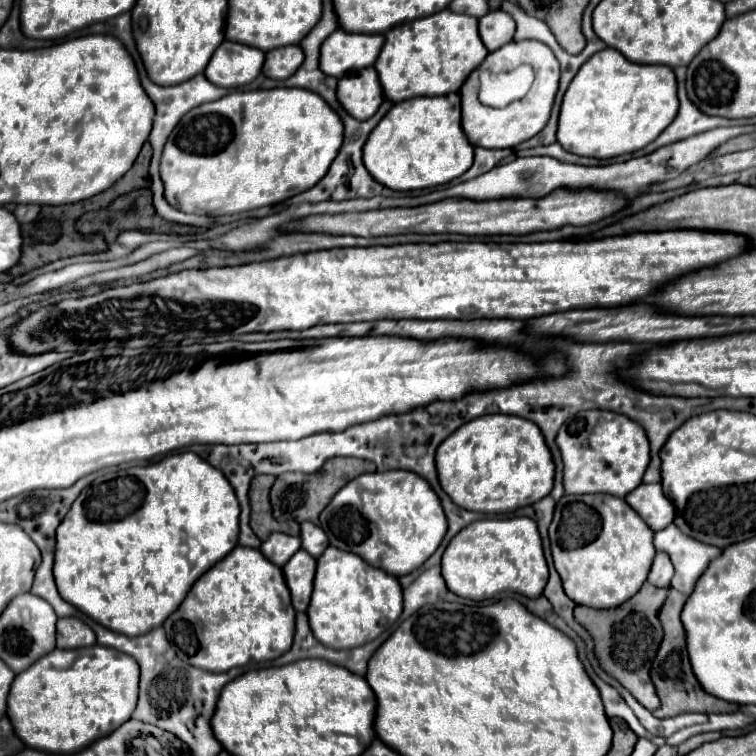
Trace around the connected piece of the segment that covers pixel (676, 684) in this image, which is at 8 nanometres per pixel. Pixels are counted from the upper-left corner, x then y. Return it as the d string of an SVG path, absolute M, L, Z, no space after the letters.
M671 589L667 603L661 607L659 619L663 623L663 643L659 647L659 653L655 657L655 663L651 665L651 679L655 683L657 695L661 699L661 707L653 711L655 717L675 717L679 713L735 713L739 709L737 703L727 703L723 699L717 699L709 695L697 681L697 677L691 671L687 643L685 643L685 629L681 623L681 611L687 601L687 595Z

